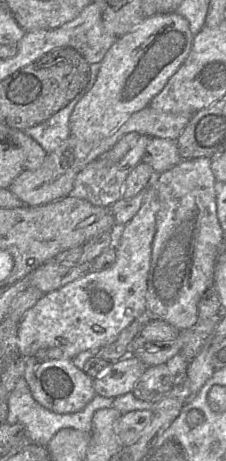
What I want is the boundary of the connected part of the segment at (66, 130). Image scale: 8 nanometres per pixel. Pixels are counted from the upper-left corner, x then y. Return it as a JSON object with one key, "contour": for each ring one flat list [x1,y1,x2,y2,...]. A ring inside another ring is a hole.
{"contour":[[93,63,90,67,90,78,84,89,64,108,55,113,48,120,25,130,25,133,40,144,47,155,57,149,71,136,69,119,79,100,93,87,100,70,100,63]]}

